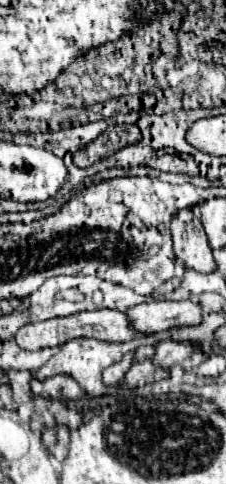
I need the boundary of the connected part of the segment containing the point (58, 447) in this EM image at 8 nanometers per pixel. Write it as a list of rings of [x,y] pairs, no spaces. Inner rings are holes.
[[[55,425],[43,429],[43,443],[51,451],[51,455],[57,461],[63,461],[69,451],[69,427],[67,425]]]

